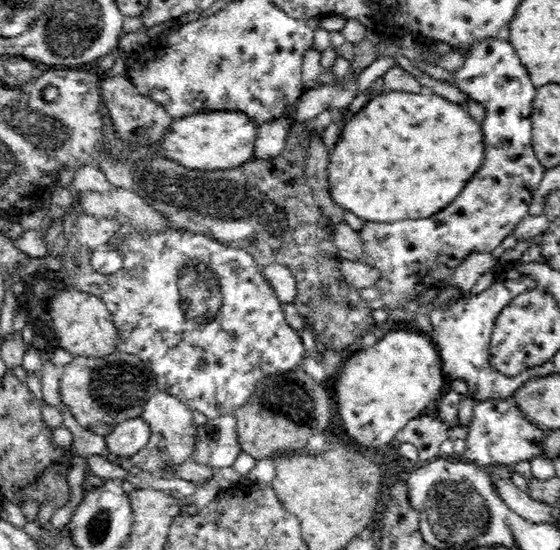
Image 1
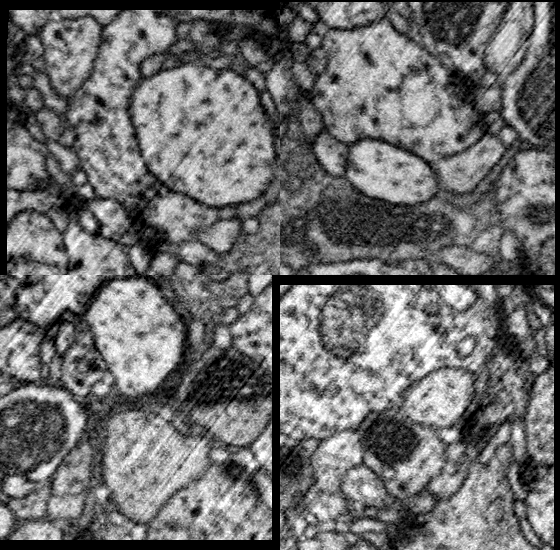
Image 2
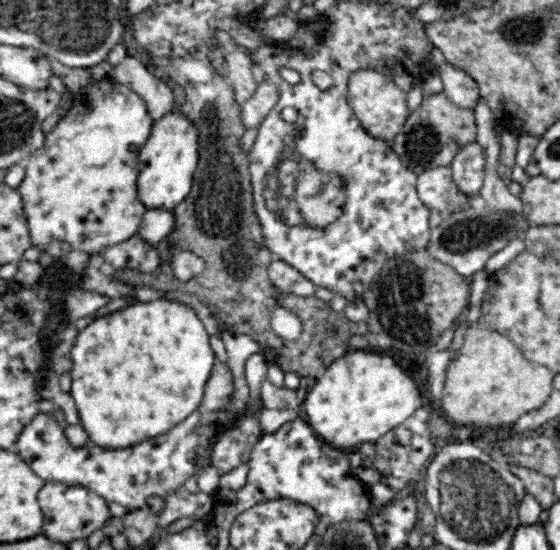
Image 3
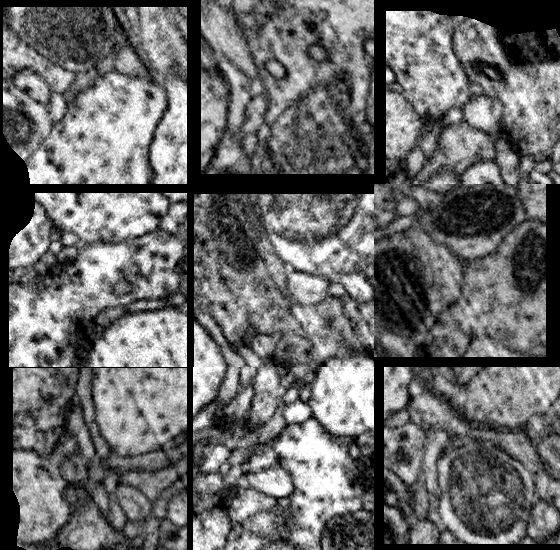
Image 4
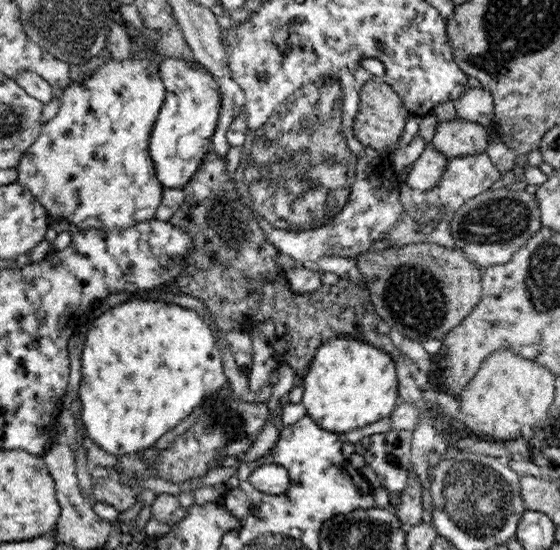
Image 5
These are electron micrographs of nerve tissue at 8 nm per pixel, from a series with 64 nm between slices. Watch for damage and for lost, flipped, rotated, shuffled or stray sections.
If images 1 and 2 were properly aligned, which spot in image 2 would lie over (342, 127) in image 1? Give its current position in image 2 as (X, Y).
(273, 124)

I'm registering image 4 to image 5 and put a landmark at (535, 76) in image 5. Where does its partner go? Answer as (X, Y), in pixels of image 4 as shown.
(547, 87)

